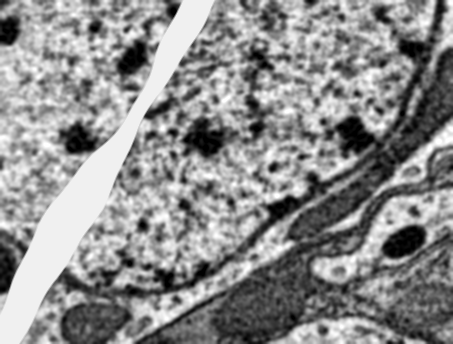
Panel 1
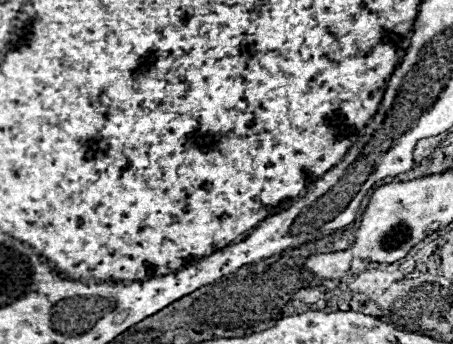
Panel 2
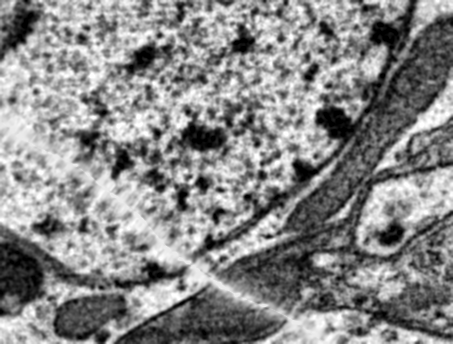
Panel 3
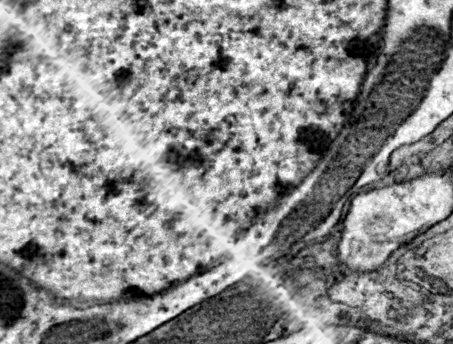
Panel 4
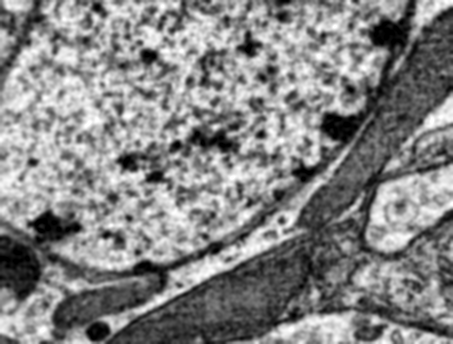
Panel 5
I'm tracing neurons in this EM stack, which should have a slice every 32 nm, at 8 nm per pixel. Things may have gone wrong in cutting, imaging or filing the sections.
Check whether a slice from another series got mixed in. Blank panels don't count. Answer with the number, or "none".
none

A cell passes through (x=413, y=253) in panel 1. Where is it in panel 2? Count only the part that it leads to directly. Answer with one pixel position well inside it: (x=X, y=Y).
(x=400, y=214)

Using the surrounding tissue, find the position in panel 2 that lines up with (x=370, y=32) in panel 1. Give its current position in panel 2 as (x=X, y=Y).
(x=354, y=24)

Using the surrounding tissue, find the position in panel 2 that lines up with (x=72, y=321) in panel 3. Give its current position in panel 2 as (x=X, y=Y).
(x=68, y=318)

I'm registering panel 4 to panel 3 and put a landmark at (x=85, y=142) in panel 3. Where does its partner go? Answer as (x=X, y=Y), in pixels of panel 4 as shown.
(x=73, y=172)

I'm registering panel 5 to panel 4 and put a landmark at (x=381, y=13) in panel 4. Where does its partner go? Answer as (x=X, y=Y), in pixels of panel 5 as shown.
(x=409, y=2)

